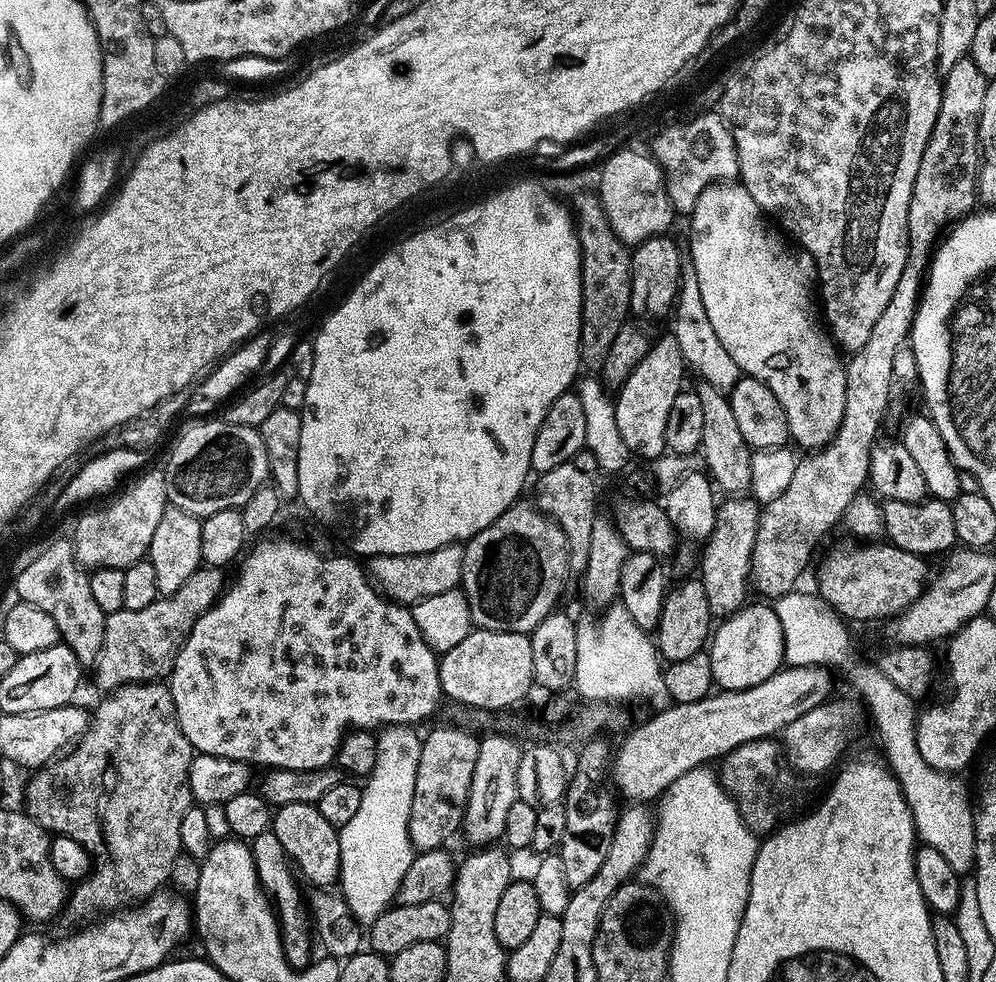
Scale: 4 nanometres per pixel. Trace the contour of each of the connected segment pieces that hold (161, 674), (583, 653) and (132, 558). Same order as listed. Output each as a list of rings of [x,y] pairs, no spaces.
[[[201,566],[178,586],[178,590],[161,595],[142,610],[122,607],[104,618],[102,650],[94,665],[96,684],[107,694],[124,684],[147,684],[171,677],[172,665],[182,650],[190,630],[220,600],[226,587],[225,569]]]
[[[613,602],[603,611],[604,616],[596,628],[596,636],[577,635],[578,666],[574,681],[585,701],[620,706],[623,700],[649,700],[653,709],[667,708],[670,701],[662,657],[656,651],[653,637],[643,632],[626,614],[626,606]]]
[[[141,471],[135,477],[137,480],[125,492],[117,491],[108,500],[113,499],[105,508],[96,508],[77,522],[76,538],[74,537],[76,559],[85,569],[123,570],[147,557],[148,547],[154,538],[154,530],[157,529],[158,522],[162,522],[162,514],[170,506],[163,471],[150,471]]]

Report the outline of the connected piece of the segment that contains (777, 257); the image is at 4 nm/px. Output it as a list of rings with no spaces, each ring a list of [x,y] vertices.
[[[717,182],[702,190],[698,202],[694,202],[690,219],[690,263],[696,271],[698,290],[702,290],[706,318],[710,318],[714,334],[718,334],[718,342],[726,346],[730,358],[738,362],[743,375],[752,376],[774,390],[774,398],[778,398],[778,402],[782,402],[782,410],[786,410],[791,443],[797,449],[823,448],[832,441],[844,420],[846,364],[843,359],[840,361],[841,353],[826,331],[818,315],[817,305],[816,308],[812,305],[814,281],[817,279],[814,258],[803,248],[785,239],[779,227],[768,228],[766,214],[739,182]]]

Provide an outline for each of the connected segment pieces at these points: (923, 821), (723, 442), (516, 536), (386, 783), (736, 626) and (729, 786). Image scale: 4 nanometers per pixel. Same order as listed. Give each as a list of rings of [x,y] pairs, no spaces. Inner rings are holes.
[[[857,662],[852,665],[848,679],[864,702],[872,716],[874,728],[882,746],[885,763],[896,776],[911,817],[914,818],[917,839],[925,846],[938,850],[959,876],[971,873],[976,863],[975,813],[968,795],[959,781],[951,773],[940,772],[922,758],[916,738],[916,717],[918,708],[915,699],[904,690],[898,689],[882,673],[874,662]]]
[[[703,382],[697,383],[694,390],[698,394],[698,402],[702,402],[702,442],[698,452],[704,455],[703,467],[707,475],[721,493],[728,496],[747,493],[750,489],[750,458],[753,449],[749,448],[738,431],[738,421],[734,419],[734,410],[730,410],[727,395]]]
[[[535,503],[511,504],[486,530],[464,544],[464,561],[460,582],[468,600],[472,623],[476,628],[499,632],[522,632],[531,634],[557,607],[556,599],[564,588],[564,575],[569,575],[568,543],[555,520],[541,512]]]
[[[389,726],[376,736],[378,762],[362,784],[364,832],[376,836],[376,872],[340,872],[338,892],[360,926],[371,926],[390,907],[402,878],[414,857],[410,842],[410,802],[414,802],[414,778],[418,778],[418,758],[424,741],[412,726]]]
[[[753,602],[745,603],[743,608],[739,608],[736,612],[733,612],[731,616],[723,617],[715,625],[714,631],[710,636],[710,643],[707,645],[706,651],[710,658],[710,670],[712,671],[712,683],[717,689],[733,692],[734,690],[750,690],[750,686],[758,686],[758,682],[766,682],[766,678],[770,678],[775,672],[780,671],[784,664],[784,643],[782,642],[782,626],[778,622],[776,617],[775,607],[768,602],[760,602],[764,604],[752,604]]]
[[[775,739],[746,742],[729,756],[723,757],[720,766],[718,775],[721,784],[732,795],[745,826],[757,837],[763,838],[775,832],[793,815],[791,812],[796,808],[796,792],[792,787],[798,776],[788,767],[781,745]]]

